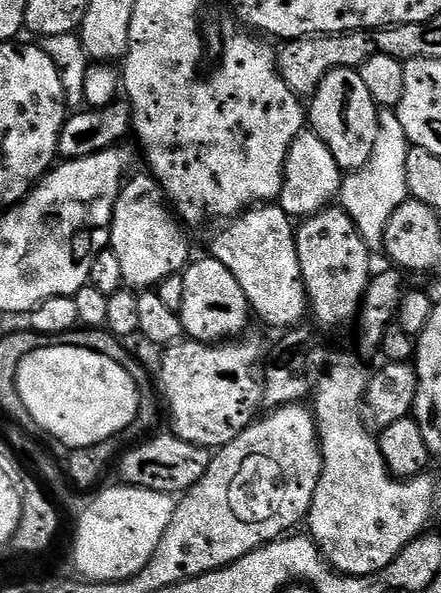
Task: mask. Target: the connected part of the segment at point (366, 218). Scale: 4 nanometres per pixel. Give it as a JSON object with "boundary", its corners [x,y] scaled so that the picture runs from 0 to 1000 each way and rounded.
{"boundary":[[[866,182],[857,201],[859,221],[855,243],[846,248],[837,275],[823,287],[789,290],[778,300],[769,331],[771,347],[810,376],[810,386],[828,403],[832,418],[846,427],[868,420],[873,383],[891,358],[909,342],[930,334],[925,322],[925,255],[930,238],[909,212],[905,192],[896,184]]]}

